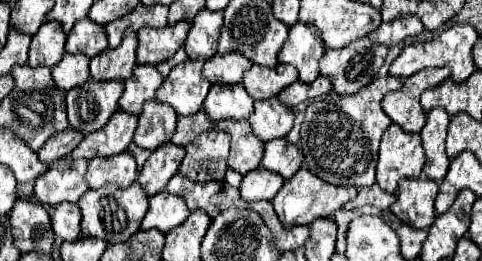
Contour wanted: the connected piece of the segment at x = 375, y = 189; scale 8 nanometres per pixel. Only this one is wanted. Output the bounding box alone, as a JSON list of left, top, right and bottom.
[345,183,397,211]

